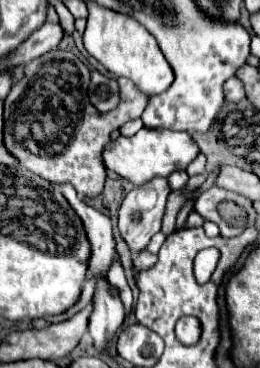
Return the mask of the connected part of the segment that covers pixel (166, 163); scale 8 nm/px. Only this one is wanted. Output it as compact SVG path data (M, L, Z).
M140 129L134 137L118 137L104 147L104 165L128 179L134 185L144 185L154 177L168 177L174 171L184 171L198 155L198 145L192 135L168 129Z

